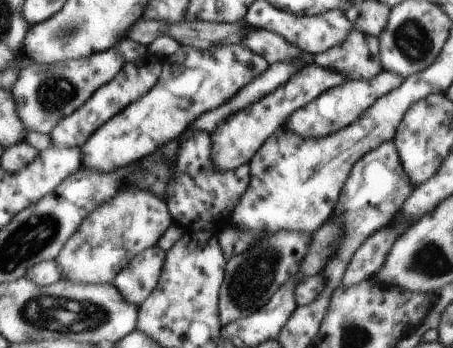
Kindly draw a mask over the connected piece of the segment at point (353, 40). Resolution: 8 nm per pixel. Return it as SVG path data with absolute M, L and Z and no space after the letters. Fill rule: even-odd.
M353 27L343 44L314 55L313 64L341 72L346 81L371 80L384 70L379 45L378 37L367 36Z

